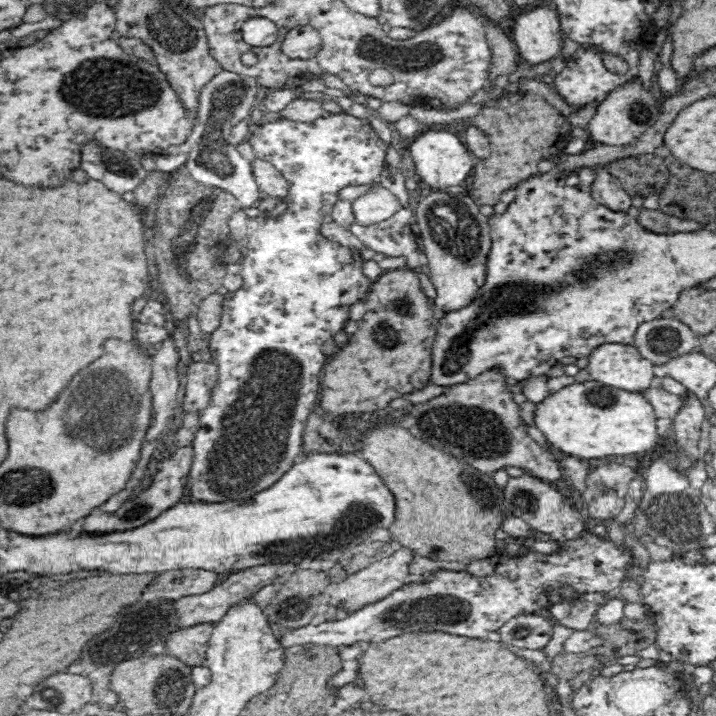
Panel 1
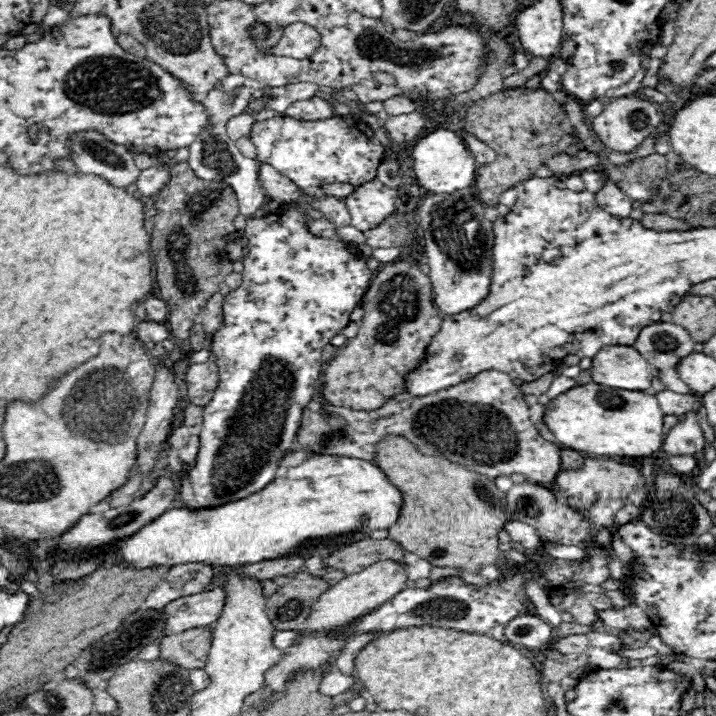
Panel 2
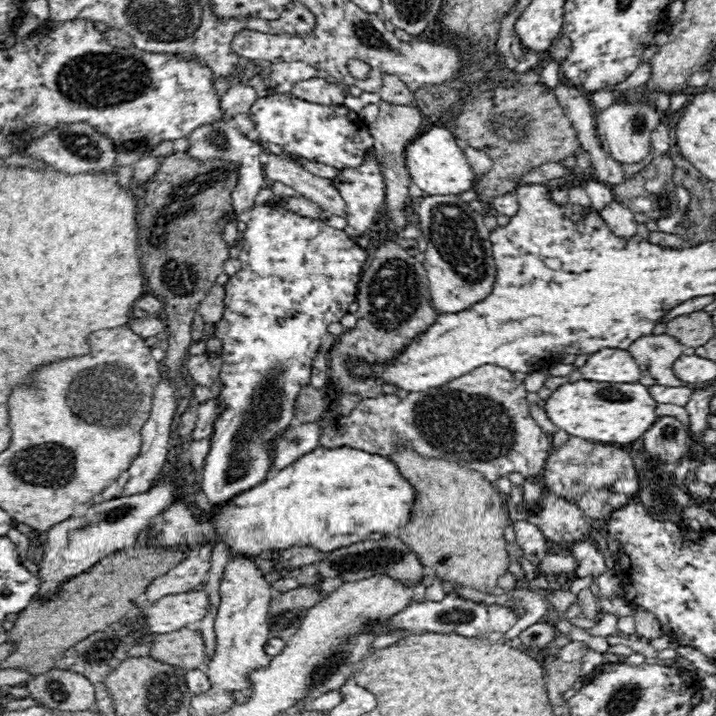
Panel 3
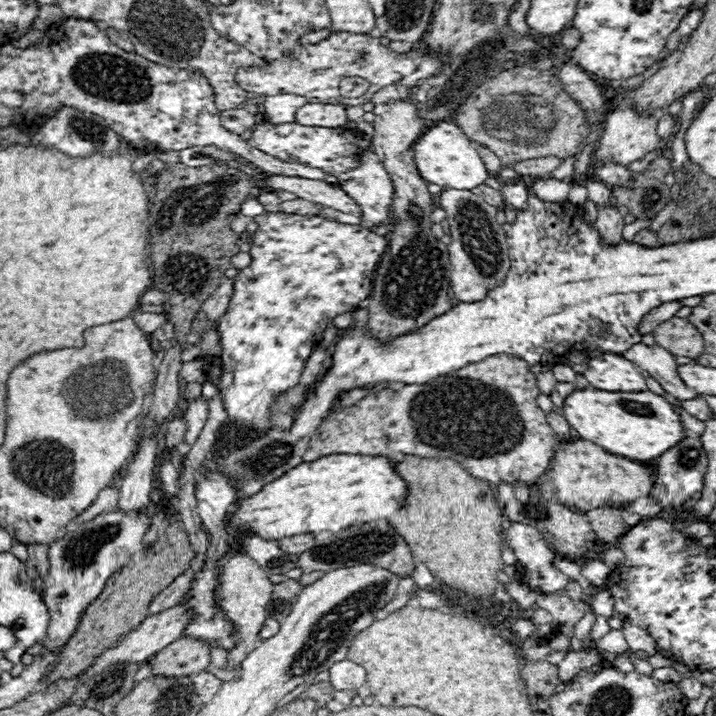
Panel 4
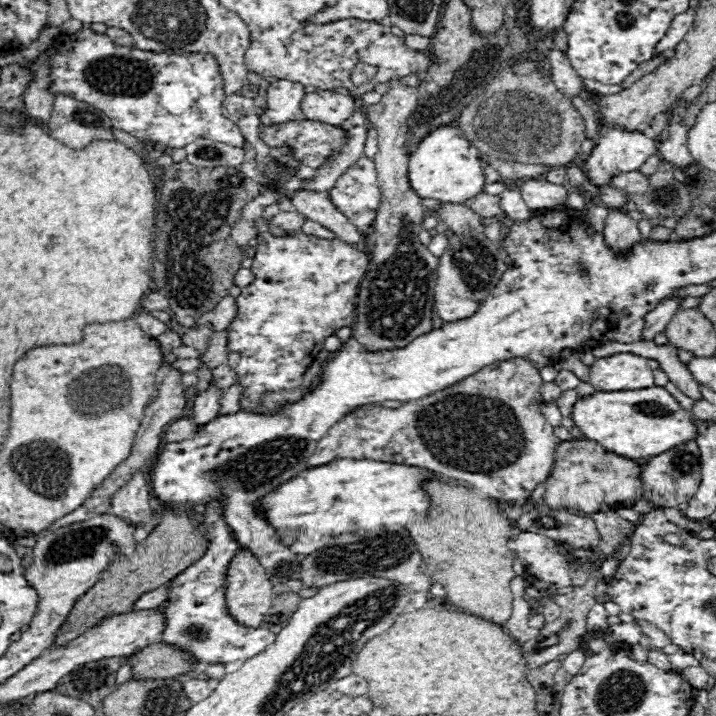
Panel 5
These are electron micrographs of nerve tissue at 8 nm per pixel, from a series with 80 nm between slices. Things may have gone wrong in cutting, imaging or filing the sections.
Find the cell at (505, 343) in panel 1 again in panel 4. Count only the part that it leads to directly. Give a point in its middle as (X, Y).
(564, 287)

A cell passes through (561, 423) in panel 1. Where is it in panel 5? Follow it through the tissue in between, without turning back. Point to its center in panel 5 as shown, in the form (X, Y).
(636, 424)

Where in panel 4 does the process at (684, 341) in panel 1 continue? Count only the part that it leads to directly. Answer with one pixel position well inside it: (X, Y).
(659, 362)

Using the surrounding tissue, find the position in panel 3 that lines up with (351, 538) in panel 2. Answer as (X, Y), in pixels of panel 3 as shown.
(356, 540)

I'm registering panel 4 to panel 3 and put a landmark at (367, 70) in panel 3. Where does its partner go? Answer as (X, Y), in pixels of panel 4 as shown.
(361, 87)

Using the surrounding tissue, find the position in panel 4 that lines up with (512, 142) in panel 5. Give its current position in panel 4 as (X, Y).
(514, 137)

